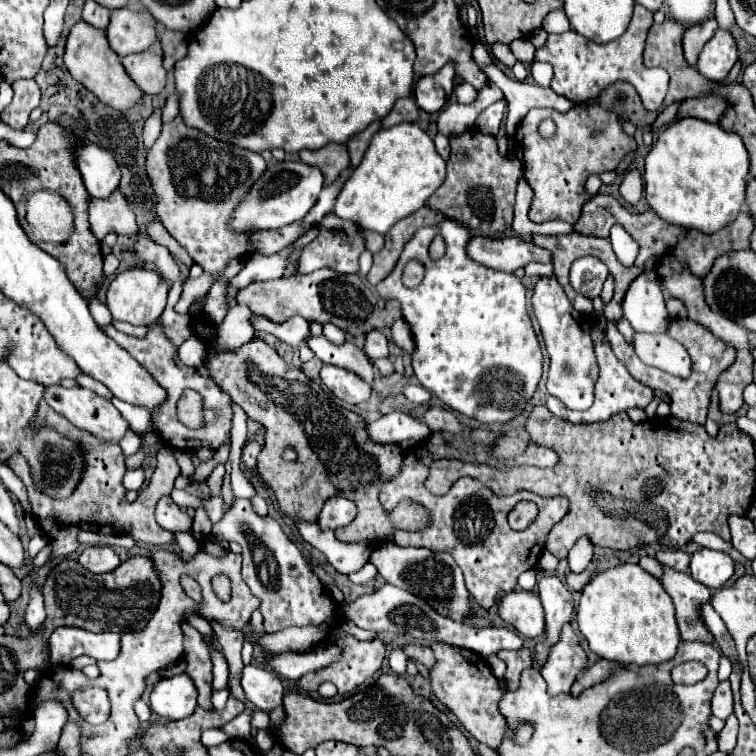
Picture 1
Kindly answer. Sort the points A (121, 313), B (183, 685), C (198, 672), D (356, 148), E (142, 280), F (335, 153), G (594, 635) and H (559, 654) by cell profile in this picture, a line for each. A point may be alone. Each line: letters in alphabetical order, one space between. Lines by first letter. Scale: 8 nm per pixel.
A E
B
C
D
F
G
H

